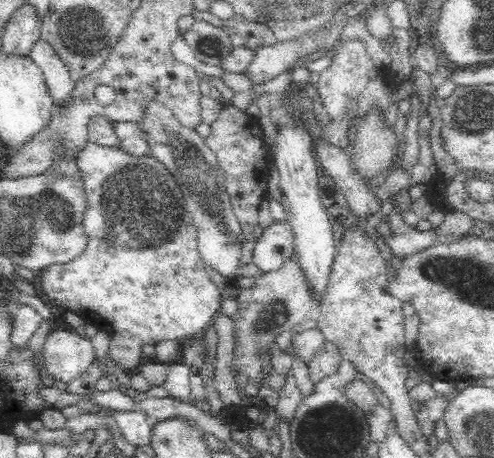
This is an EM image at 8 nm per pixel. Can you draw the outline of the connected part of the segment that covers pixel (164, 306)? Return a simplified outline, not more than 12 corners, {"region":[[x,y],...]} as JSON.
{"region":[[86,142],[88,246],[37,290],[144,346],[208,329],[223,297],[176,179]]}

